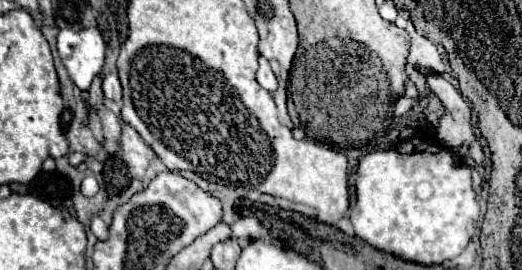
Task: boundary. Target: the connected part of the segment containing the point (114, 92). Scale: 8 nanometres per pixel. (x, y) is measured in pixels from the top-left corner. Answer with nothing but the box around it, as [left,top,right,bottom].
[103,71,121,101]

